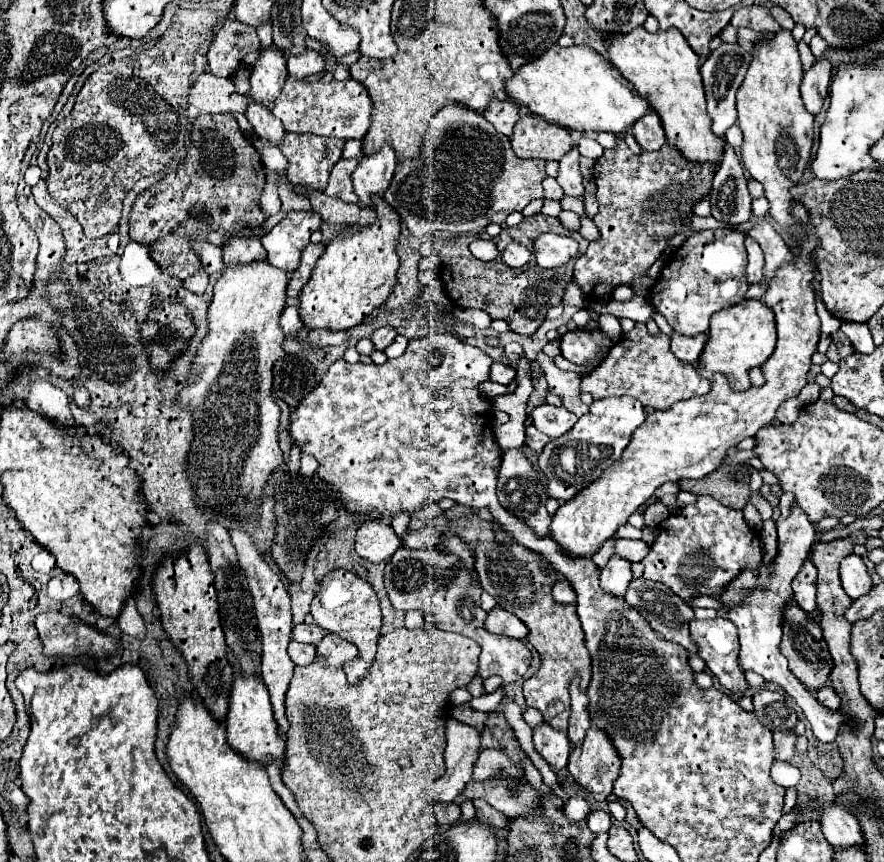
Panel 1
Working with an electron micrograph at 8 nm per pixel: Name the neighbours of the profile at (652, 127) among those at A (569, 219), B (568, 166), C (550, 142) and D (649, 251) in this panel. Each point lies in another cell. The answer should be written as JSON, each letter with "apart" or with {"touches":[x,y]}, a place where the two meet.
{"A":"apart","B":"apart","C":"apart","D":{"touches":[654,150]}}

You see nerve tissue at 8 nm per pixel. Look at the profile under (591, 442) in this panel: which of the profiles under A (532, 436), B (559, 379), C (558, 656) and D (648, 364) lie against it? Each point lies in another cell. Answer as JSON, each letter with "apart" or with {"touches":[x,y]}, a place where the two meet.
{"A":{"touches":[544,446]},"B":{"touches":[585,413]},"C":"apart","D":{"touches":[623,395]}}

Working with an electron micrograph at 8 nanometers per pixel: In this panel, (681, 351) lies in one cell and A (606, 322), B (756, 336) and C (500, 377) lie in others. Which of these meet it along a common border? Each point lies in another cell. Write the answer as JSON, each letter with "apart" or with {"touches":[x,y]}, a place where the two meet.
{"A":"apart","B":{"touches":[704,350]},"C":"apart"}

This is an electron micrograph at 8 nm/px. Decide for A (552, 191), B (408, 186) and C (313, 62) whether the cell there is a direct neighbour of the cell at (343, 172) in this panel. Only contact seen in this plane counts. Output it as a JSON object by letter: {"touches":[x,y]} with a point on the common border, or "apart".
{"A":"apart","B":"apart","C":"apart"}

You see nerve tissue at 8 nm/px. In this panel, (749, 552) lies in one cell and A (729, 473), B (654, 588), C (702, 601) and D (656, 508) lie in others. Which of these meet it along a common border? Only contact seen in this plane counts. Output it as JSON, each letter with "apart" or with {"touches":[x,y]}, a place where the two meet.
{"A":{"touches":[720,502]},"B":{"touches":[666,587]},"C":{"touches":[702,594]},"D":{"touches":[664,518]}}

